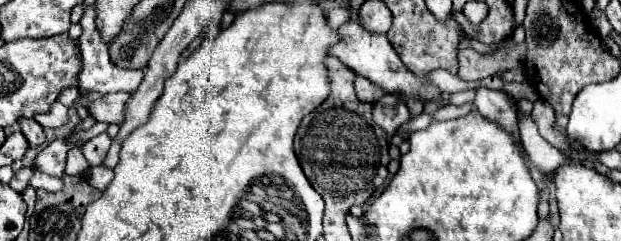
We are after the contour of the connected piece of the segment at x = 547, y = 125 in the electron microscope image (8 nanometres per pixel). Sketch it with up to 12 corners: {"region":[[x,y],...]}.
{"region":[[544,100],[534,102],[532,120],[540,136],[556,148],[568,150],[556,132],[554,112]]}

